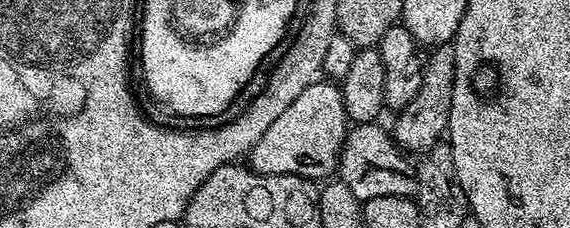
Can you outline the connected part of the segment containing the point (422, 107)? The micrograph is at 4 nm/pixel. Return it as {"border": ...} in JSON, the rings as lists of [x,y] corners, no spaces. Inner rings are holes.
{"border":[[[451,45],[432,48],[425,59],[423,85],[419,85],[419,93],[411,97],[411,101],[402,111],[396,112],[397,119],[391,126],[394,142],[406,152],[430,151],[436,143],[442,142],[449,130],[449,114],[451,113],[451,93],[455,89],[455,49]]]}

